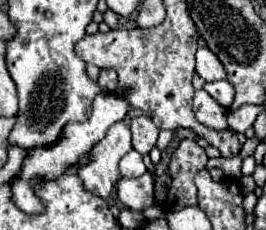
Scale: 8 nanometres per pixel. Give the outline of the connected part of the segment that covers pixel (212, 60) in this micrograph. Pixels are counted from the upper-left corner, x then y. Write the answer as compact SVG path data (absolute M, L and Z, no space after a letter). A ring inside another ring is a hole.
M199 48L197 50L197 64L195 64L195 72L205 80L205 82L213 82L213 80L223 80L225 78L225 70L221 66L221 62L217 60L217 56L209 50L209 48Z

